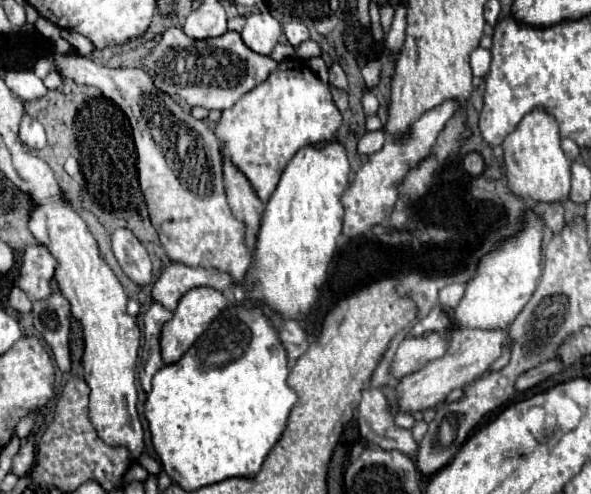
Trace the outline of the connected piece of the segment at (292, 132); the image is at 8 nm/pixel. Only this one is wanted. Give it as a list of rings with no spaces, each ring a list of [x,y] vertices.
[[[293,57],[281,61],[265,83],[223,111],[215,135],[223,143],[223,153],[245,173],[265,203],[275,191],[287,161],[291,161],[303,145],[325,145],[333,141],[342,122],[331,91],[327,91],[327,81],[311,73],[305,61]]]

